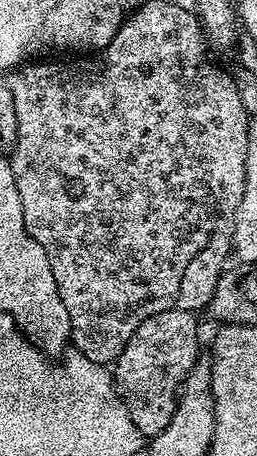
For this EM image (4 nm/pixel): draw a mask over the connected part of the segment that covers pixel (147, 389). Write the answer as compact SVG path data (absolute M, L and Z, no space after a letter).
M165 310L140 324L132 332L132 340L124 344L124 352L112 363L114 387L132 416L132 424L140 428L143 439L155 438L168 420L178 403L178 391L191 368L200 360L198 354L198 322L189 310Z

